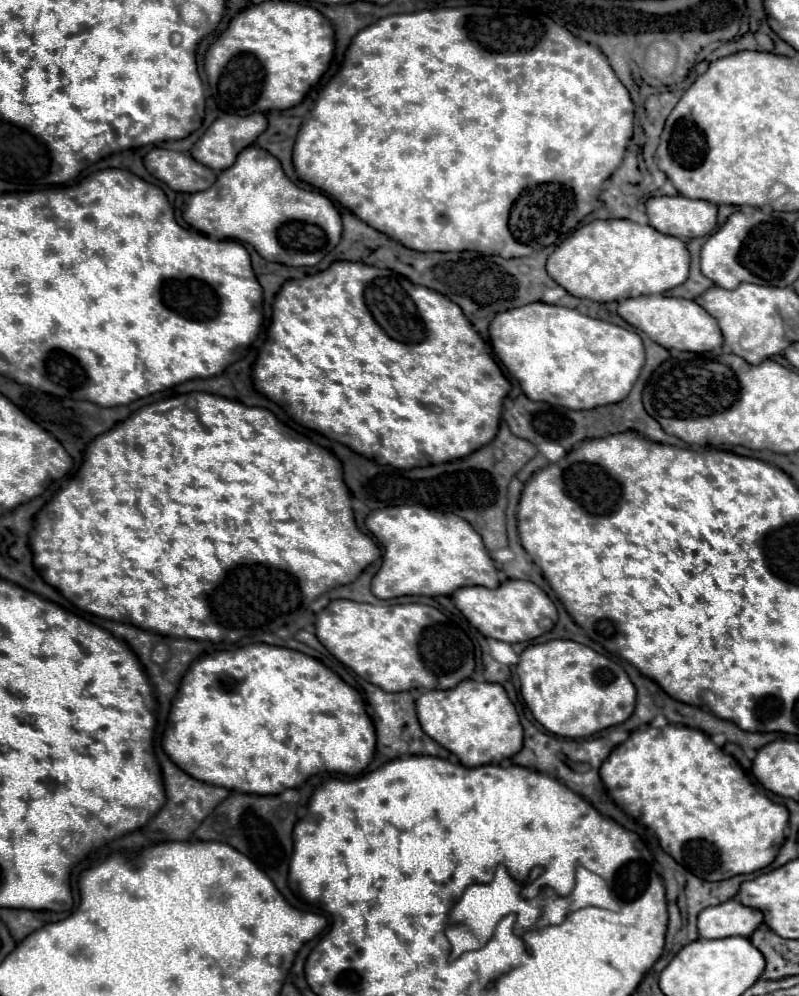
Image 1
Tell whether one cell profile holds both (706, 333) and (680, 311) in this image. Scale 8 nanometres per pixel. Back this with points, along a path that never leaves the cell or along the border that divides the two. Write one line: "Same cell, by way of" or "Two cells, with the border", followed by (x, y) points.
Same cell, by way of (702, 337), (685, 331)

